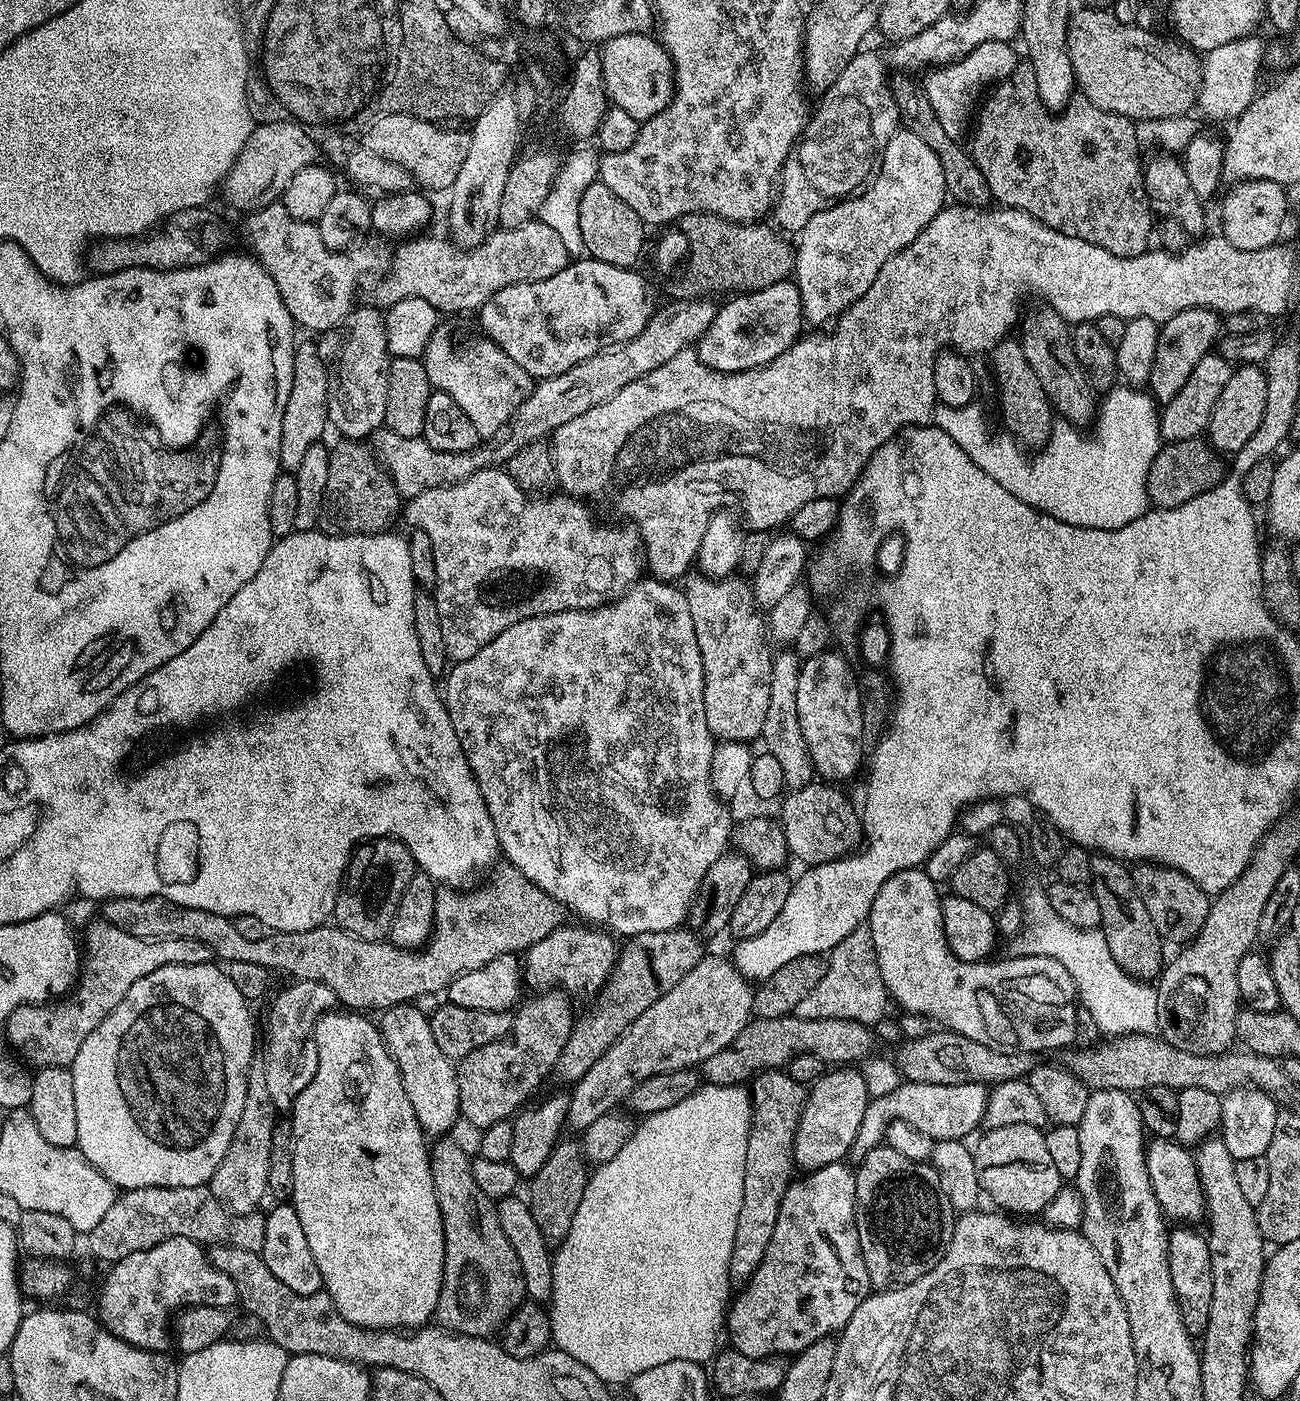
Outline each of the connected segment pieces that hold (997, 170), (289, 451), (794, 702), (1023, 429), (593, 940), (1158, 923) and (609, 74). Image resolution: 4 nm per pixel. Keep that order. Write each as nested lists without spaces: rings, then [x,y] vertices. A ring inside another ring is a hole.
[[[1022,60],[1016,65],[1014,71],[1002,80],[993,90],[990,98],[985,102],[982,112],[978,118],[978,124],[974,126],[972,135],[972,148],[970,155],[975,162],[976,168],[982,174],[986,184],[990,187],[993,199],[1003,207],[1023,209],[1041,224],[1048,225],[1068,237],[1082,238],[1083,241],[1097,245],[1099,248],[1120,257],[1138,257],[1149,249],[1154,232],[1154,213],[1145,192],[1142,159],[1138,152],[1138,142],[1140,136],[1137,125],[1124,115],[1114,114],[1112,111],[1104,111],[1100,107],[1094,106],[1092,102],[1082,94],[1073,95],[1070,102],[1063,110],[1054,115],[1041,101],[1038,94],[1037,75],[1034,74],[1033,66],[1029,61]]]
[[[297,343],[294,354],[294,378],[290,386],[290,398],[286,398],[286,410],[282,414],[282,438],[280,439],[280,467],[285,473],[295,474],[302,466],[302,458],[310,446],[321,443],[328,422],[328,375],[324,359],[315,343]]]
[[[780,650],[772,661],[770,678],[770,707],[766,709],[766,722],[762,733],[763,747],[782,766],[782,778],[789,789],[799,790],[806,784],[813,783],[814,769],[806,738],[802,738],[802,722],[798,722],[798,674],[801,657],[792,650]]]
[[[1001,339],[1000,343],[991,349],[991,356],[992,368],[1000,375],[1000,408],[1004,411],[1009,426],[1012,427],[1011,435],[1021,445],[1029,449],[1032,447],[1032,450],[1039,449],[1047,443],[1052,433],[1054,408],[1044,392],[1042,382],[1038,382],[1038,374],[1034,374],[1030,362],[1026,362],[1026,354],[1015,339]]]
[[[558,926],[550,934],[546,934],[546,938],[534,942],[526,949],[527,987],[529,984],[532,988],[538,988],[534,990],[563,989],[565,993],[584,991],[599,993],[607,985],[608,977],[616,967],[618,944],[611,940],[613,937],[607,931],[597,930],[592,926],[568,927]]]
[[[1144,862],[1135,869],[1136,889],[1154,921],[1158,934],[1165,940],[1191,942],[1202,930],[1210,907],[1209,893],[1203,892],[1191,878],[1178,868],[1169,868],[1159,862]]]
[[[644,32],[630,33],[605,40],[599,50],[601,52],[598,52],[598,63],[604,93],[615,107],[626,110],[626,114],[630,114],[633,121],[649,120],[651,116],[659,114],[671,102],[674,91],[672,59],[668,57],[668,51],[664,49],[659,39],[652,37],[651,40]]]

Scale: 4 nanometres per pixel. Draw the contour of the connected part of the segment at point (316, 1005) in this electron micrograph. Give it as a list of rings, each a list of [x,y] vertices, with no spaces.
[[[298,980],[289,983],[289,988],[285,992],[280,992],[276,996],[276,1001],[272,1004],[272,1009],[268,1012],[268,1052],[272,1055],[271,1072],[268,1077],[270,1094],[277,1109],[291,1109],[294,1099],[294,1087],[292,1079],[296,1072],[292,1067],[296,1064],[296,1059],[300,1056],[300,1051],[304,1048],[304,1043],[309,1043],[314,1029],[322,1016],[327,1016],[329,1012],[337,1007],[336,995],[324,984],[319,984],[313,980]]]

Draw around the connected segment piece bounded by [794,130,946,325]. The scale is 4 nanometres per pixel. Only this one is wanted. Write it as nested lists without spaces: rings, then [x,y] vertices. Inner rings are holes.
[[[903,130],[897,131],[882,150],[878,171],[871,183],[859,194],[814,214],[814,218],[810,218],[810,222],[806,222],[806,226],[799,229],[800,244],[795,245],[794,283],[800,292],[805,321],[809,325],[824,324],[827,320],[835,321],[855,300],[862,298],[866,290],[870,290],[884,263],[910,242],[914,242],[914,238],[918,238],[920,231],[940,213],[945,204],[946,189],[938,154],[934,154],[934,150],[930,150],[930,146],[922,142],[922,138]]]

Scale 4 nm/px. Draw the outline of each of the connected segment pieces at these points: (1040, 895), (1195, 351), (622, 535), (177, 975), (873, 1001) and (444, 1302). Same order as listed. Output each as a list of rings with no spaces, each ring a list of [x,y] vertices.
[[[1034,882],[1025,886],[1022,892],[1022,910],[1024,912],[1024,934],[1020,938],[1020,946],[1016,948],[1017,955],[1019,956],[1052,956],[1055,960],[1060,960],[1062,966],[1066,966],[1066,970],[1070,970],[1073,976],[1076,977],[1078,981],[1078,992],[1082,997],[1082,1004],[1088,1007],[1088,1012],[1092,1015],[1092,1020],[1101,1028],[1104,1032],[1109,1032],[1109,1037],[1112,1038],[1123,1038],[1126,1036],[1131,1036],[1133,1034],[1152,1034],[1157,1031],[1158,1028],[1158,998],[1156,997],[1156,988],[1153,985],[1148,985],[1144,983],[1143,979],[1131,976],[1125,968],[1123,968],[1118,961],[1110,954],[1109,943],[1106,942],[1103,931],[1099,929],[1082,929],[1074,927],[1072,923],[1066,922],[1060,915],[1056,914],[1052,905],[1050,905],[1050,900],[1048,898],[1047,889],[1041,884],[1038,885]]]
[[[1196,307],[1179,311],[1168,320],[1163,321],[1158,336],[1158,346],[1155,347],[1155,362],[1148,383],[1149,391],[1155,401],[1165,404],[1171,401],[1178,390],[1185,385],[1186,379],[1193,373],[1194,366],[1202,357],[1209,355],[1221,337],[1221,315],[1210,309]]]
[[[493,466],[479,468],[470,474],[470,478],[457,484],[426,490],[403,505],[403,519],[416,524],[412,526],[419,531],[430,534],[430,542],[434,542],[441,577],[436,582],[434,595],[442,618],[442,642],[446,642],[449,661],[474,658],[474,654],[498,638],[502,630],[526,618],[601,608],[609,601],[620,599],[641,579],[640,571],[645,571],[646,561],[635,527],[611,528],[608,524],[599,524],[583,499],[559,495],[533,498],[516,485],[503,467]]]
[[[215,963],[195,964],[194,966],[162,966],[162,970],[154,970],[154,974],[146,974],[146,978],[138,978],[130,990],[126,990],[126,998],[114,1006],[114,1010],[93,1030],[90,1038],[82,1042],[82,1050],[78,1050],[78,1058],[70,1065],[74,1078],[74,1106],[78,1106],[78,1138],[76,1143],[80,1153],[91,1162],[117,1189],[130,1188],[199,1188],[211,1181],[218,1170],[230,1142],[234,1138],[234,1130],[238,1126],[238,1118],[242,1118],[242,1106],[248,1097],[248,1069],[254,1063],[252,1043],[256,1036],[252,1033],[252,1012],[249,1001],[244,1000],[238,992],[229,973]]]
[[[868,926],[855,928],[829,953],[822,981],[799,1003],[797,1011],[812,1017],[842,1017],[869,1026],[882,1019],[890,997],[881,978],[871,930]]]
[[[440,1138],[431,1145],[430,1159],[438,1210],[442,1214],[444,1227],[444,1277],[435,1319],[439,1327],[461,1336],[488,1338],[493,1335],[491,1332],[499,1333],[509,1317],[521,1307],[519,1304],[525,1303],[522,1266],[518,1266],[518,1254],[514,1254],[514,1246],[510,1246],[506,1234],[502,1234],[502,1226],[496,1217],[496,1204],[482,1194],[482,1186],[478,1186],[474,1178],[473,1157],[464,1153],[452,1138]]]

